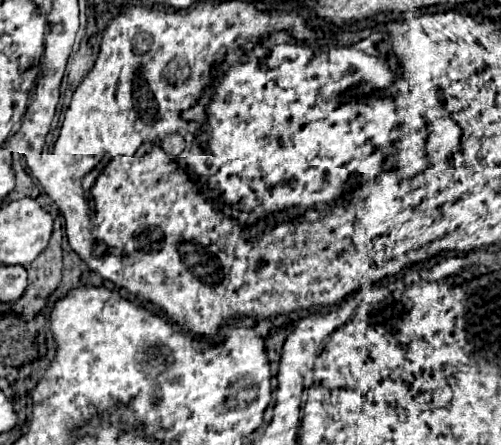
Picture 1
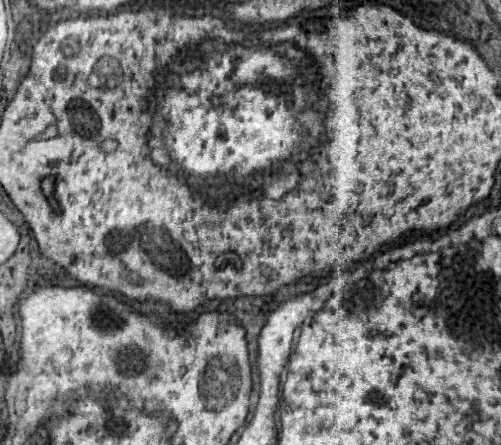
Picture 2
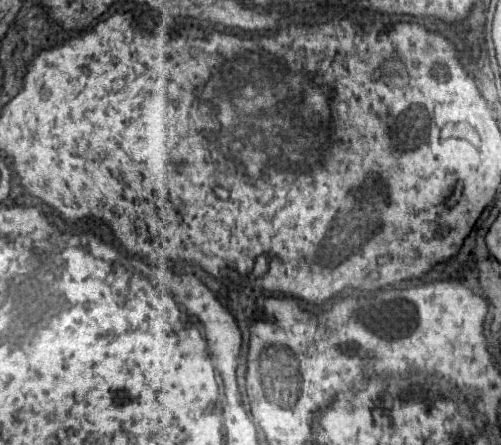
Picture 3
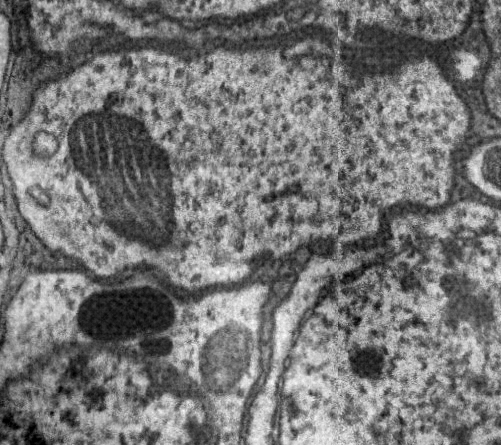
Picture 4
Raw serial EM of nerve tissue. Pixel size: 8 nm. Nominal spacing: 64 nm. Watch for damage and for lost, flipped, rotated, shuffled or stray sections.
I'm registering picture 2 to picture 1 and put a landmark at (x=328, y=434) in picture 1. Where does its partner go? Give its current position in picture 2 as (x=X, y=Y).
(x=308, y=425)

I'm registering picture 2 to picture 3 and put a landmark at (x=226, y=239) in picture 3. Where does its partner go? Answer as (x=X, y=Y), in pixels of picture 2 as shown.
(x=274, y=239)

